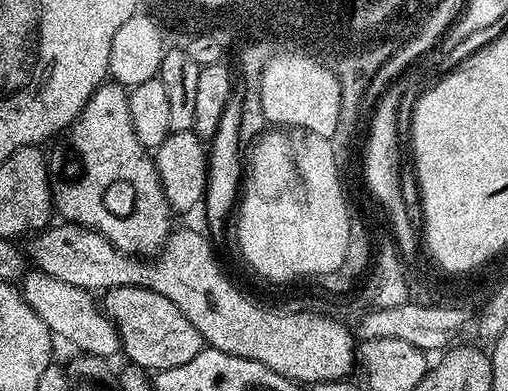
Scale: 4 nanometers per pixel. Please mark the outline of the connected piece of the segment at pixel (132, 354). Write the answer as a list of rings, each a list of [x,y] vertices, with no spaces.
[[[134,286],[113,288],[106,293],[105,298],[107,298],[106,311],[109,313],[116,330],[119,331],[122,355],[127,355],[126,359],[130,363],[138,365],[139,368],[161,373],[166,368],[185,366],[185,362],[197,358],[197,354],[203,351],[205,347],[203,335],[199,333],[197,326],[193,326],[193,322],[189,322],[189,318],[185,318],[185,314],[181,314],[181,310],[177,310],[177,306],[173,306],[173,302],[169,302],[169,298],[165,298],[148,288]]]

